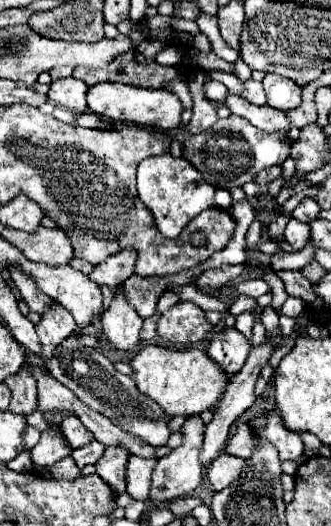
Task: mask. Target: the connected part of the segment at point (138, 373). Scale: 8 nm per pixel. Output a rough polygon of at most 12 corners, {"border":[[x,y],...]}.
{"border":[[143,347],[137,389],[163,411],[199,415],[227,375],[201,349]]}

